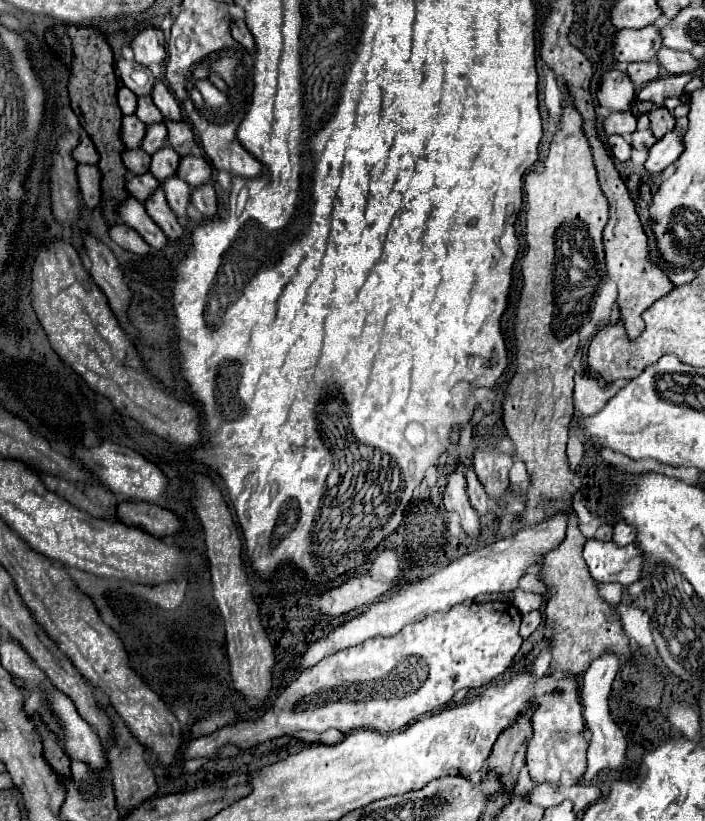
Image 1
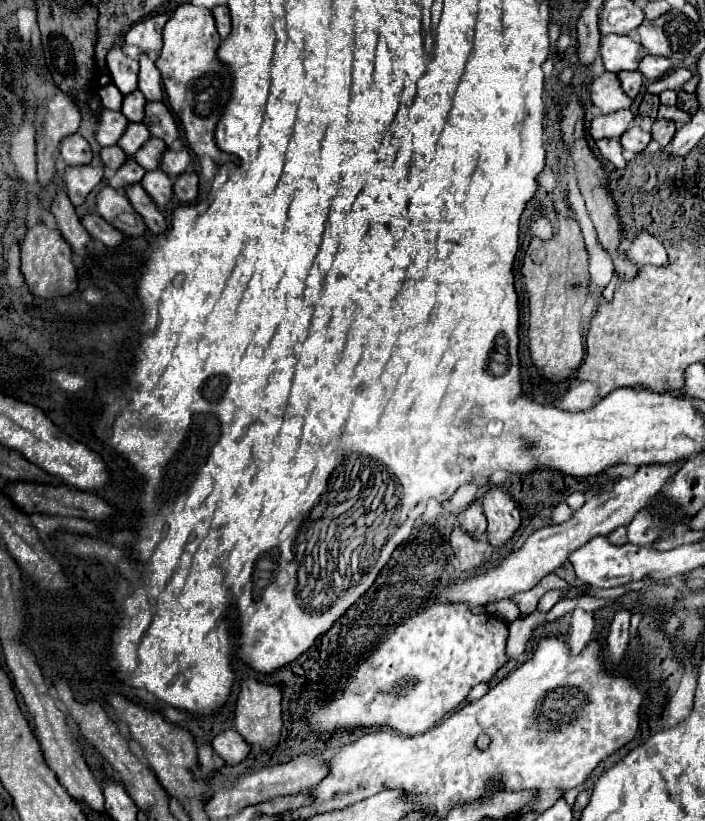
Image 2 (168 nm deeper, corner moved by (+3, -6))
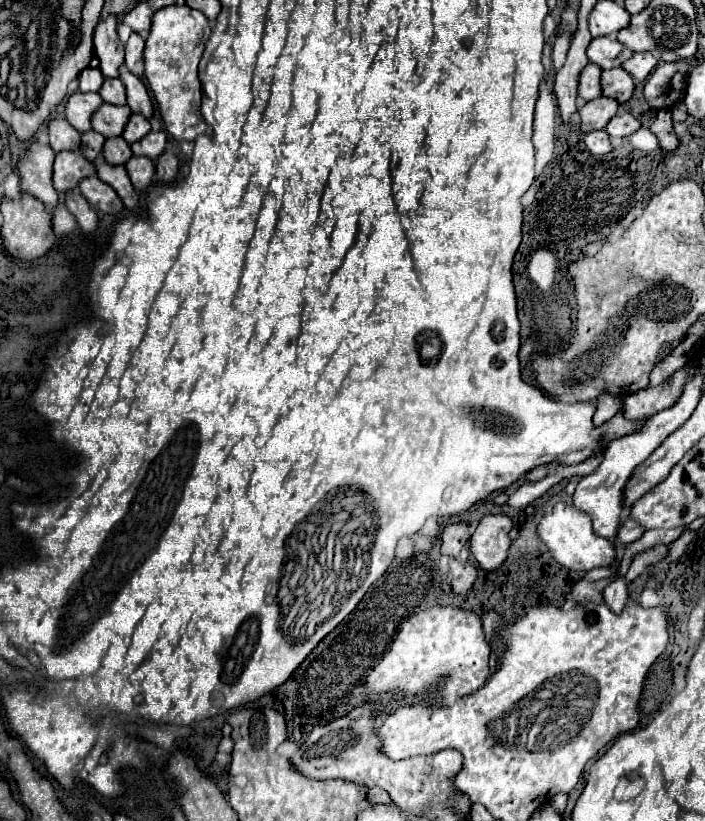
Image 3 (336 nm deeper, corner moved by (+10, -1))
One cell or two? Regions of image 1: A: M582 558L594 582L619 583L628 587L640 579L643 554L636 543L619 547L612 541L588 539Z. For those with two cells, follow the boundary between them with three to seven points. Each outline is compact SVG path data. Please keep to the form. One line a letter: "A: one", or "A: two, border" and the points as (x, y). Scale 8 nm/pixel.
A: one

